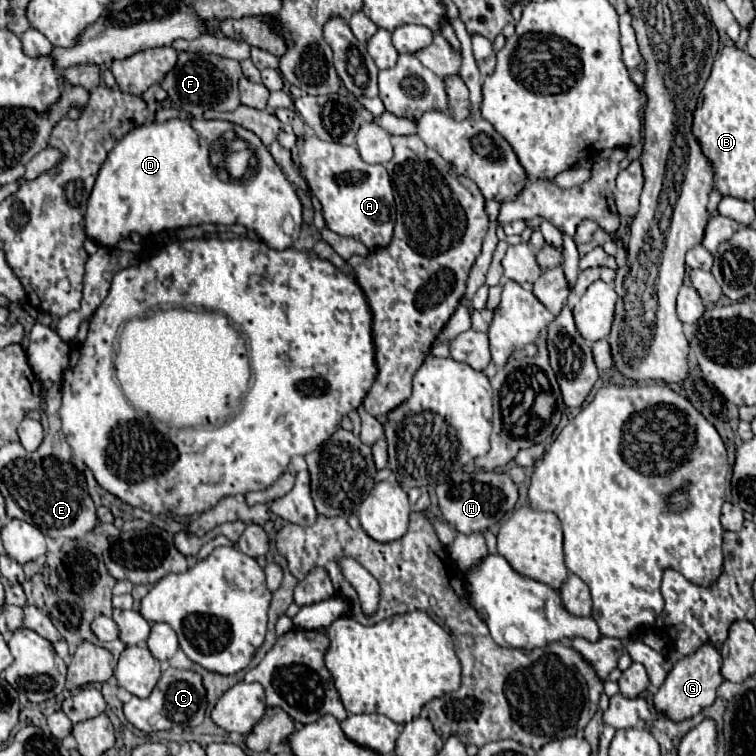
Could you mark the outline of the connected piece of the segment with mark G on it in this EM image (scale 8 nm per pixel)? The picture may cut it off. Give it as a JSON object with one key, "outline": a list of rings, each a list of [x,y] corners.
{"outline":[[[704,642],[704,646],[700,646],[700,650],[696,650],[696,654],[684,656],[682,660],[678,660],[674,664],[674,668],[666,676],[666,682],[660,686],[660,690],[654,696],[654,708],[664,712],[666,718],[680,722],[680,720],[692,718],[698,712],[702,712],[704,708],[712,706],[716,700],[716,690],[724,682],[724,678],[720,674],[720,664],[722,664],[722,656],[720,656],[718,648],[710,642]]]}

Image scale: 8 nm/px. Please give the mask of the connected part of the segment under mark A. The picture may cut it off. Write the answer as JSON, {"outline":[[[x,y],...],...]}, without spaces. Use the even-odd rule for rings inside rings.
{"outline":[[[310,132],[296,138],[292,162],[308,182],[312,194],[320,200],[326,228],[340,236],[360,240],[370,252],[388,246],[396,222],[396,208],[392,182],[382,164],[366,164],[354,146],[324,142]]]}

